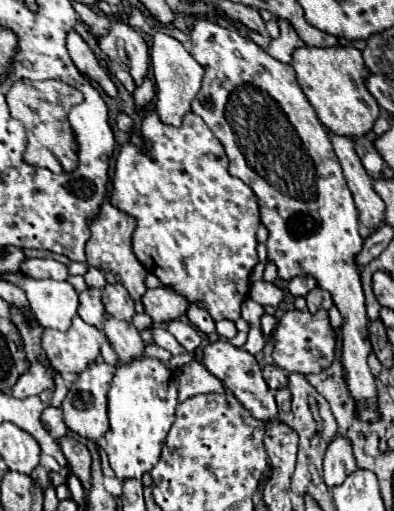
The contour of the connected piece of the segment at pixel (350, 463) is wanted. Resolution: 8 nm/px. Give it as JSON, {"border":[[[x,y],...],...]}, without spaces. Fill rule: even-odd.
{"border":[[[340,434],[326,448],[324,456],[324,482],[328,488],[336,486],[336,482],[344,482],[344,474],[356,470],[356,458],[352,450],[352,442]]]}

